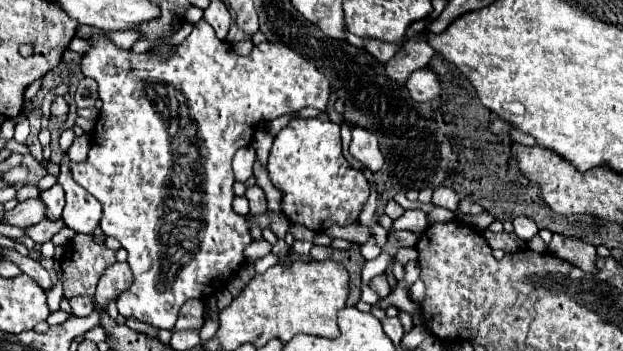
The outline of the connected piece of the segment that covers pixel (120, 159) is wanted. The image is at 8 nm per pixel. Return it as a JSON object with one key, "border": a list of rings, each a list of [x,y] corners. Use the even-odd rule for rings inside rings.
{"border":[[[199,20],[191,34],[173,50],[171,56],[163,56],[155,50],[145,52],[145,54],[133,54],[131,50],[123,50],[117,48],[107,36],[103,34],[95,34],[89,36],[89,50],[83,54],[81,58],[81,72],[85,76],[95,78],[95,82],[99,84],[99,98],[103,102],[103,108],[99,112],[99,120],[95,124],[95,130],[91,134],[91,150],[87,154],[87,160],[81,164],[71,162],[69,170],[73,180],[83,186],[87,192],[91,192],[103,206],[103,216],[101,216],[101,230],[105,236],[113,236],[121,242],[121,246],[129,252],[127,256],[127,264],[133,272],[133,284],[129,290],[125,290],[119,298],[117,298],[117,310],[123,318],[137,318],[141,322],[147,322],[155,328],[163,328],[163,330],[173,330],[179,308],[183,306],[185,300],[197,298],[197,300],[207,300],[209,294],[215,294],[219,288],[223,288],[231,274],[235,274],[243,264],[243,250],[251,244],[251,234],[249,234],[249,226],[245,216],[239,216],[233,212],[231,202],[233,202],[233,170],[231,170],[231,160],[233,154],[243,148],[249,146],[253,140],[253,134],[257,130],[257,124],[261,120],[275,120],[283,114],[291,114],[297,112],[305,106],[313,106],[317,110],[325,110],[327,106],[327,98],[329,98],[329,82],[327,78],[317,70],[317,66],[311,60],[305,60],[303,56],[299,56],[297,52],[293,52],[291,48],[285,48],[283,44],[273,44],[273,42],[263,42],[253,46],[249,56],[239,56],[229,42],[221,42],[215,36],[215,30],[211,28],[211,24],[207,24],[205,20]]]}

